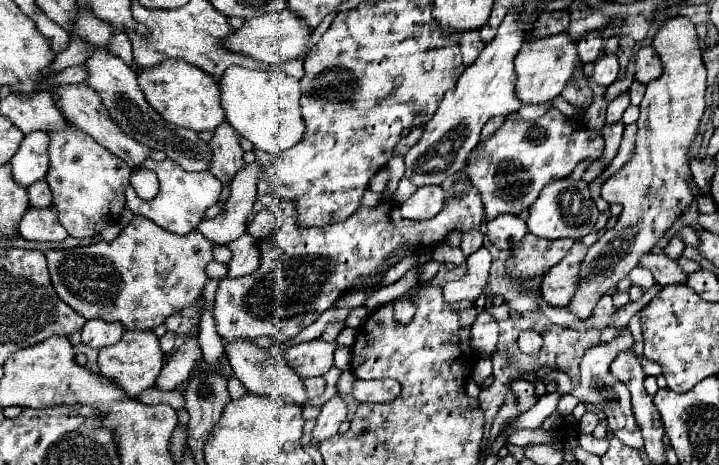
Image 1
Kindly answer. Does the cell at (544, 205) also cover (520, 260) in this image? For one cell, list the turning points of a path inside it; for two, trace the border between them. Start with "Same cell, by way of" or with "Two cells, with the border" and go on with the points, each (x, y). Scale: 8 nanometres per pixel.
Two cells, with the border (528, 233), (551, 240), (557, 238), (570, 238), (574, 241)

